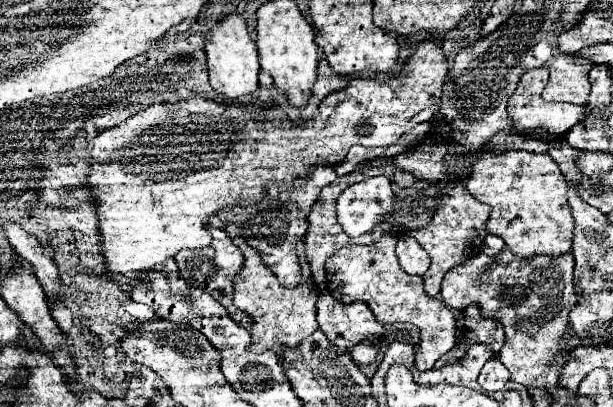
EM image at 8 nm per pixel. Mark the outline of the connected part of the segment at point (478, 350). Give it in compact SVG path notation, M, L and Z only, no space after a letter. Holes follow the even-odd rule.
M475 344L469 348L465 360L459 360L457 364L449 364L441 370L435 370L435 376L431 372L413 372L415 380L423 386L433 386L433 384L461 384L473 390L479 390L477 378L487 360L493 360L495 356L489 356L489 348L485 344ZM429 380L429 382L423 382Z

